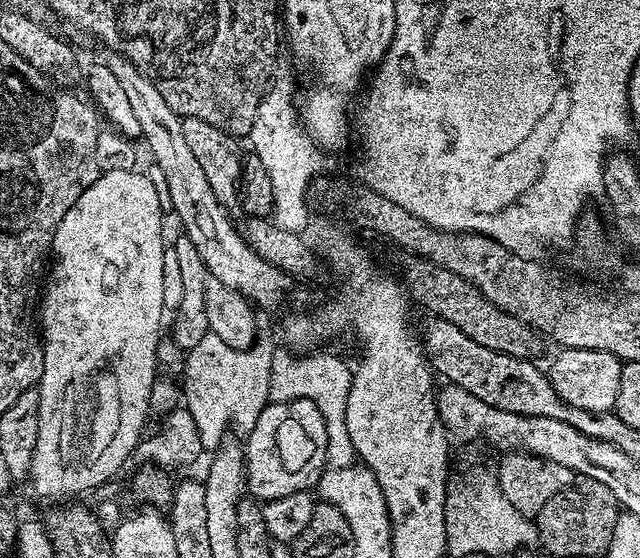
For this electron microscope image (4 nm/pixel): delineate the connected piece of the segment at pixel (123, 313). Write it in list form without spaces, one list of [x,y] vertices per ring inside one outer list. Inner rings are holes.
[[[134,169],[99,172],[92,187],[85,189],[80,195],[80,199],[76,199],[76,203],[72,203],[68,215],[64,215],[64,219],[60,219],[60,227],[56,227],[52,250],[52,268],[49,270],[48,280],[45,282],[44,292],[40,297],[40,336],[44,351],[44,375],[36,386],[40,395],[40,431],[36,439],[36,451],[30,460],[28,474],[28,482],[30,481],[30,485],[38,497],[74,499],[100,484],[115,480],[119,476],[117,473],[121,471],[122,464],[135,456],[135,449],[144,437],[142,428],[146,425],[146,417],[151,416],[149,393],[156,380],[154,372],[158,369],[158,340],[162,337],[162,313],[164,314],[166,309],[164,303],[164,251],[167,246],[162,242],[163,194],[157,184],[154,186],[144,174],[138,172]]]

